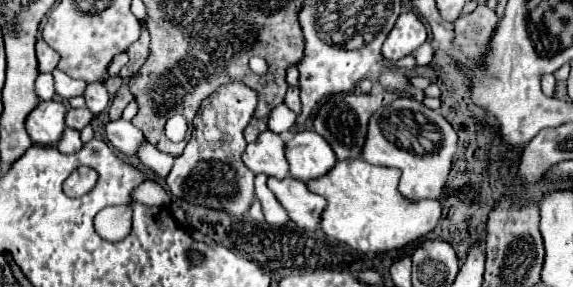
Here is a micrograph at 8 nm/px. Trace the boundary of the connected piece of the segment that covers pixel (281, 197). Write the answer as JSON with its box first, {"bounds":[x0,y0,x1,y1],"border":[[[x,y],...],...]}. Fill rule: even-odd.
{"bounds":[268,178,326,230],"border":[[[268,178],[268,188],[274,192],[276,200],[282,204],[282,208],[288,212],[290,220],[298,224],[300,228],[314,230],[318,226],[322,208],[326,206],[324,198],[318,194],[312,194],[304,182],[296,178]]]}

